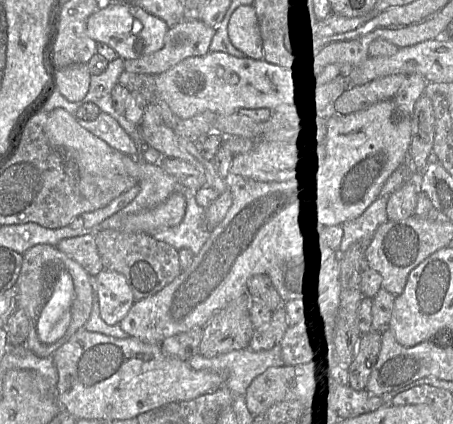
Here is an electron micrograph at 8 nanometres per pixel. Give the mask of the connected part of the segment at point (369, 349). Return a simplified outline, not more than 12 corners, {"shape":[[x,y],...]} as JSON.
{"shape":[[382,333],[362,335],[349,368],[350,387],[366,390],[377,363]]}

